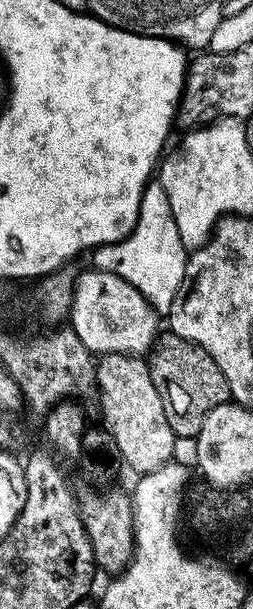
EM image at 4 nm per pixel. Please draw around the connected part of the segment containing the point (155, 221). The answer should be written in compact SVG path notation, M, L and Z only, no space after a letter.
M151 182L146 186L131 234L114 244L101 245L92 256L97 263L94 265L100 271L131 282L131 286L135 286L135 290L139 290L139 294L143 294L143 298L147 298L158 313L168 314L185 277L187 249L183 246L183 238L179 238L179 226L175 224L167 190L160 182Z

